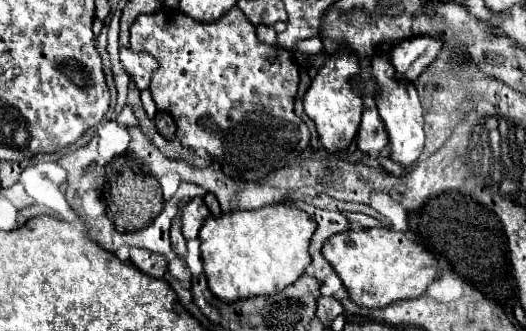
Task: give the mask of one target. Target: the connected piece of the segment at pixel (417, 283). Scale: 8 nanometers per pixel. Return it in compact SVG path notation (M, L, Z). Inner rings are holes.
M362 228L334 234L324 242L322 256L340 276L350 300L364 308L386 308L396 300L422 296L439 270L438 258L420 241L388 228Z

